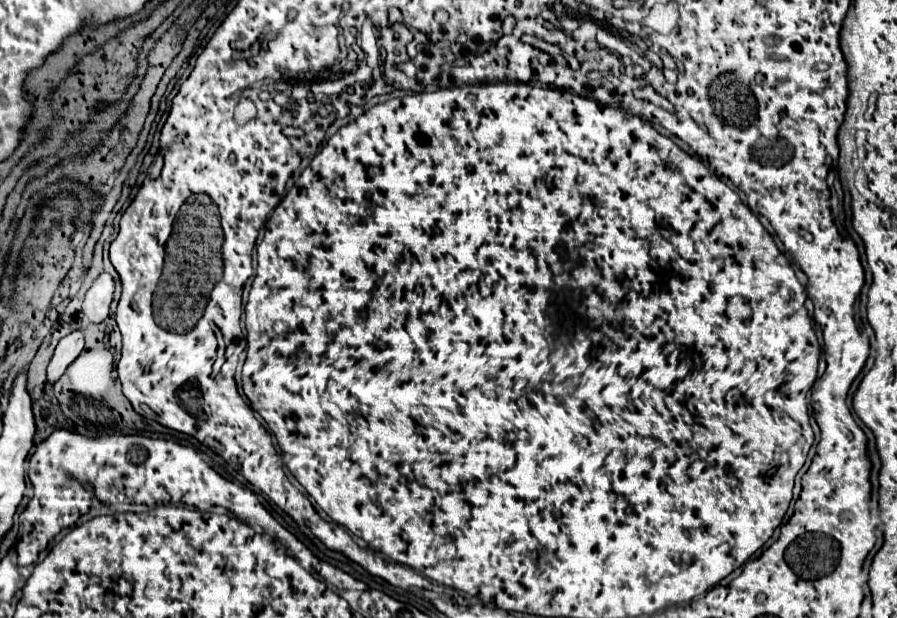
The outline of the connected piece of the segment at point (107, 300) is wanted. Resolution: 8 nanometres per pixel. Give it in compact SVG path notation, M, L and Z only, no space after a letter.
M102 273L88 289L82 311L92 323L102 323L108 317L108 309L114 295L114 281L108 273Z

